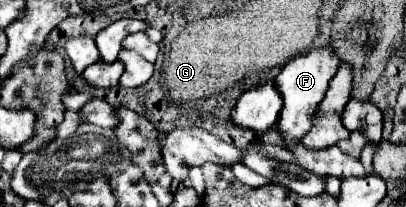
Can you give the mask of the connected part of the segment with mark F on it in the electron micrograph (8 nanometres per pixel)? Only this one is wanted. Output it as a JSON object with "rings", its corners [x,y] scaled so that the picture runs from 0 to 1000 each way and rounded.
{"rings":[[[768,242],[749,271],[734,271],[729,290],[714,290],[685,357],[680,435],[690,444],[700,512],[690,531],[680,628],[690,638],[700,705],[709,725],[719,725],[749,667],[749,647],[768,618],[768,580],[783,531],[783,502],[793,493],[808,435],[808,396],[828,357],[828,338],[833,338],[833,300],[828,280],[818,280],[818,261],[808,261],[808,242]]]}

